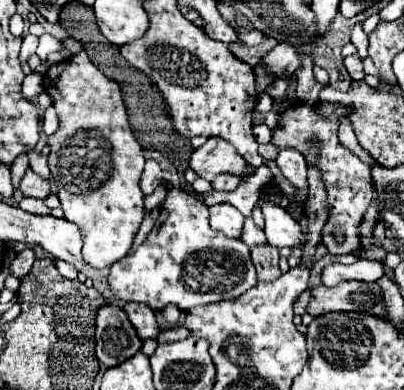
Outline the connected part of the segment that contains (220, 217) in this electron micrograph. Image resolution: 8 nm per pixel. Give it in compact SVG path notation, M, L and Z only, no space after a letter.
M220 203L220 205L208 207L208 211L210 211L210 225L214 231L222 231L228 239L240 239L242 213L236 207L228 203Z

